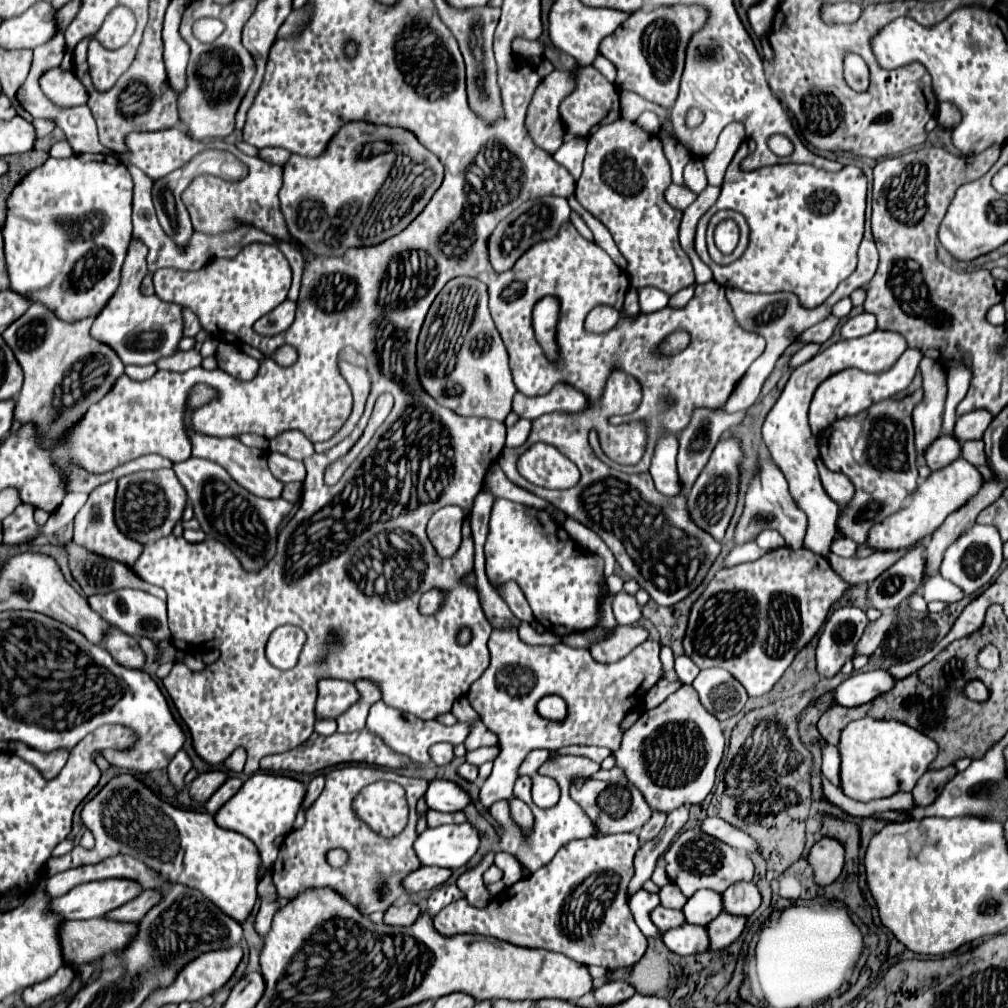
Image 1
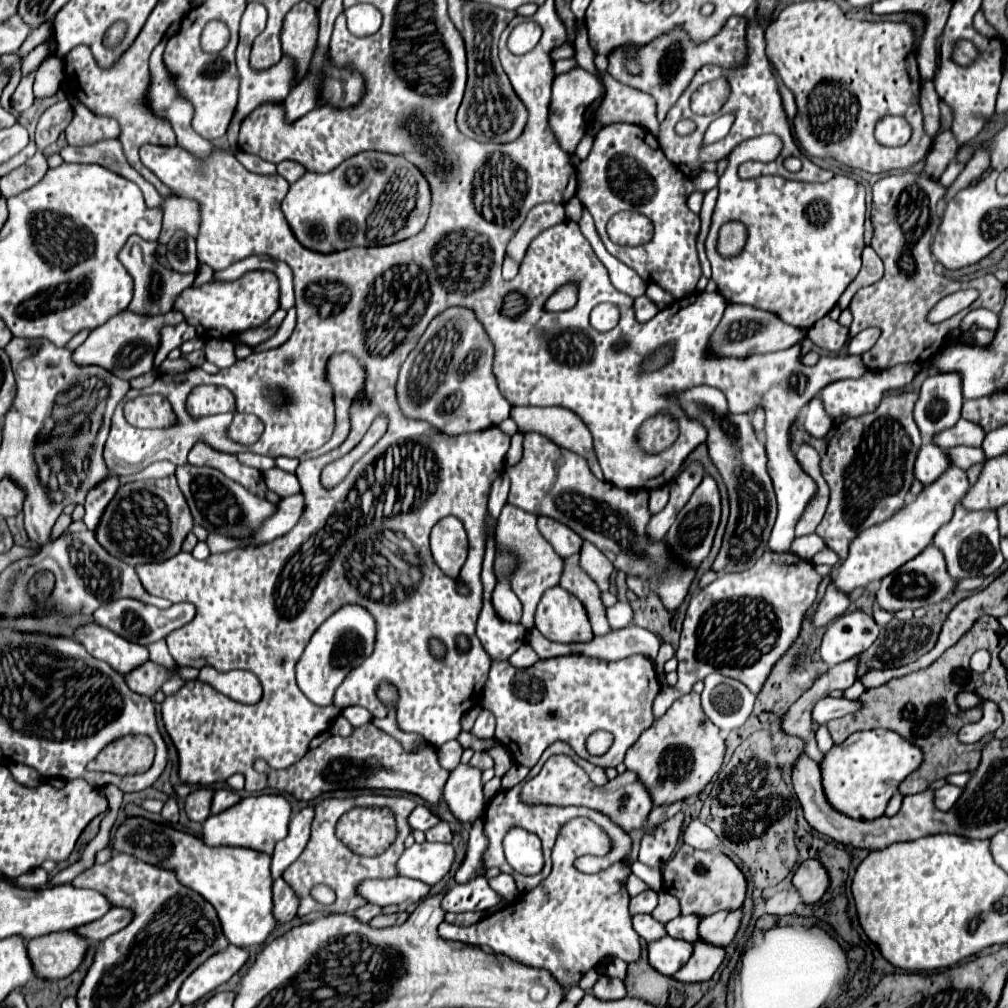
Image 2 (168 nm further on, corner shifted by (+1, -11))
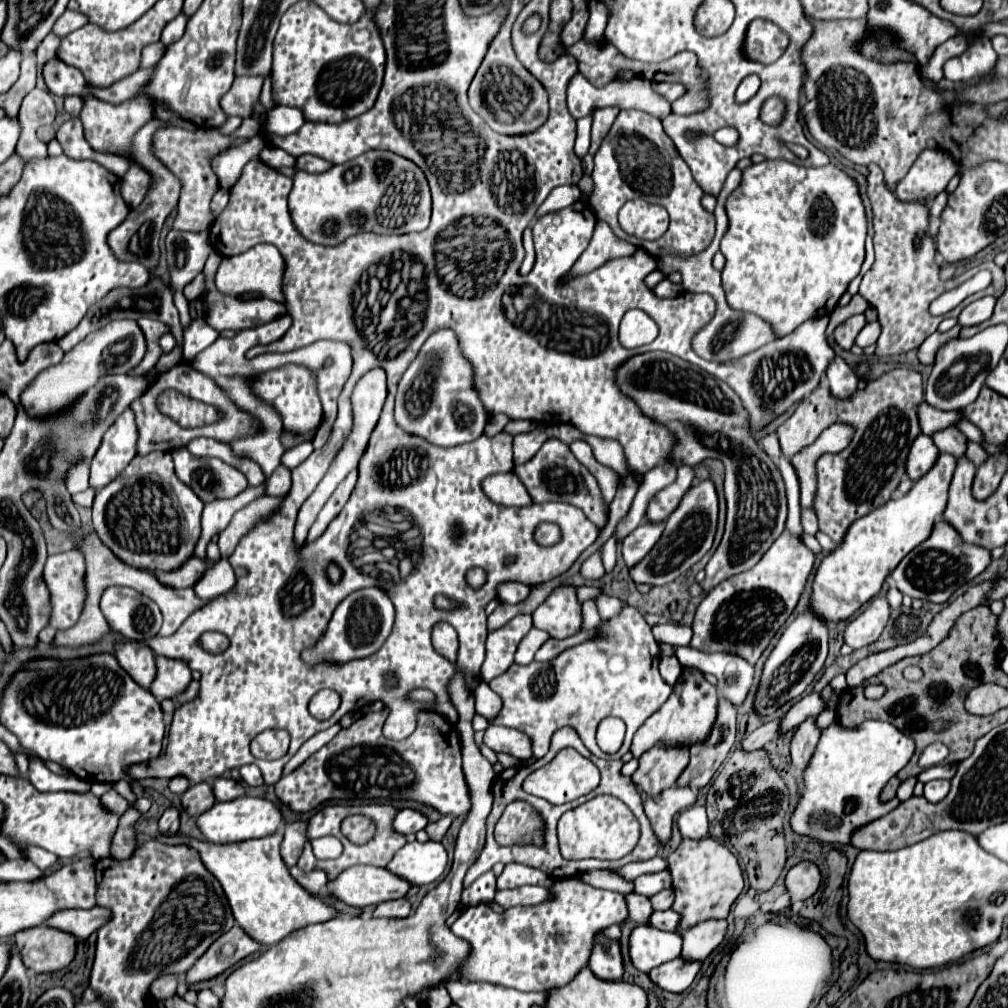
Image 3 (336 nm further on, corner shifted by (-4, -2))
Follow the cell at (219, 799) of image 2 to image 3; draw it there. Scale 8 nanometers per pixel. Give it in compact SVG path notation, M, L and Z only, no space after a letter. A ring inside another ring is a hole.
M215 778L213 794L219 802L225 802L225 800L235 800L239 796L245 796L245 788L241 786L241 782L233 778Z

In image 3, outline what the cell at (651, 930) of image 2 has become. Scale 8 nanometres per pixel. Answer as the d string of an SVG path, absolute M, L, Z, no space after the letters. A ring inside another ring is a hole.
M629 892L629 894L625 894L625 902L627 902L627 908L629 908L629 918L639 922L639 924L647 924L649 916L653 912L649 898L635 894L635 892Z

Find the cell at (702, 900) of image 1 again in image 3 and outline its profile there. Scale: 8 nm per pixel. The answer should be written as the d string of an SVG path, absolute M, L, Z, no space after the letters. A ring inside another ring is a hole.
M657 910L649 916L649 924L653 928L659 928L659 930L669 930L669 932L675 932L677 930L677 912L673 910Z

